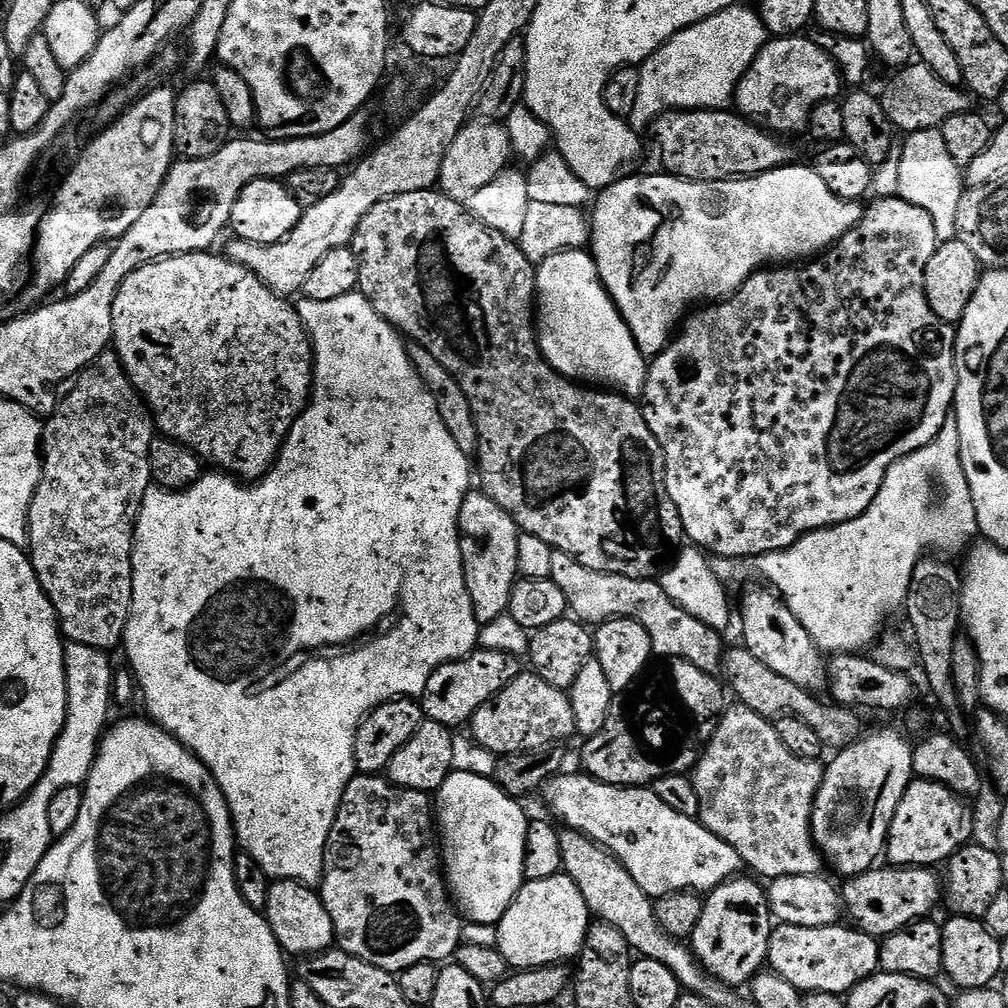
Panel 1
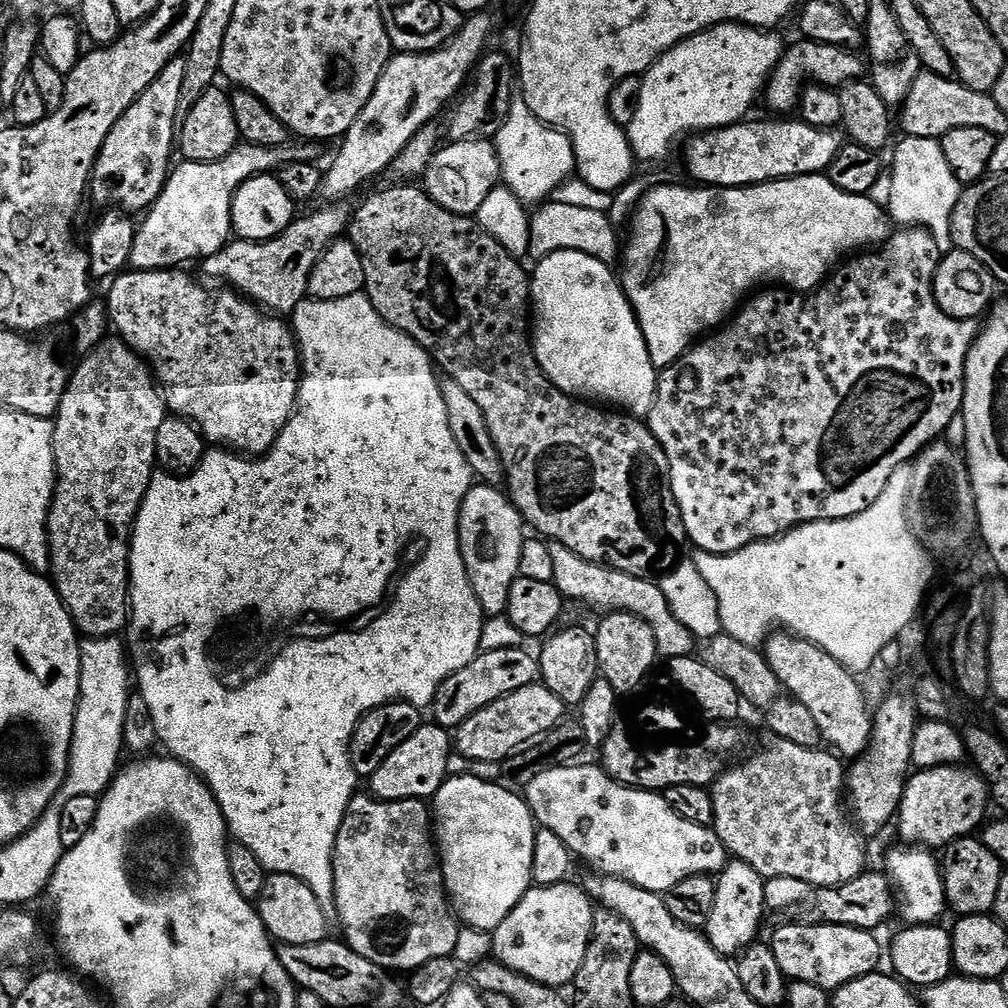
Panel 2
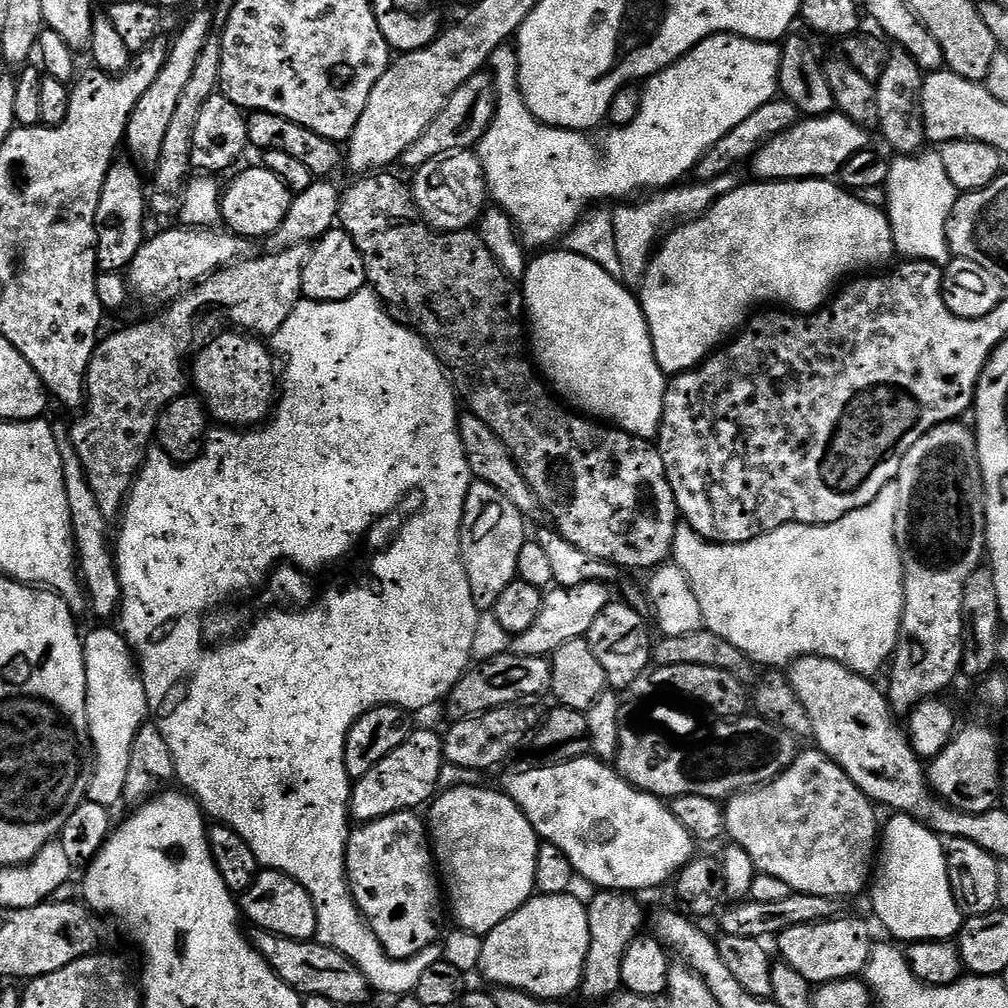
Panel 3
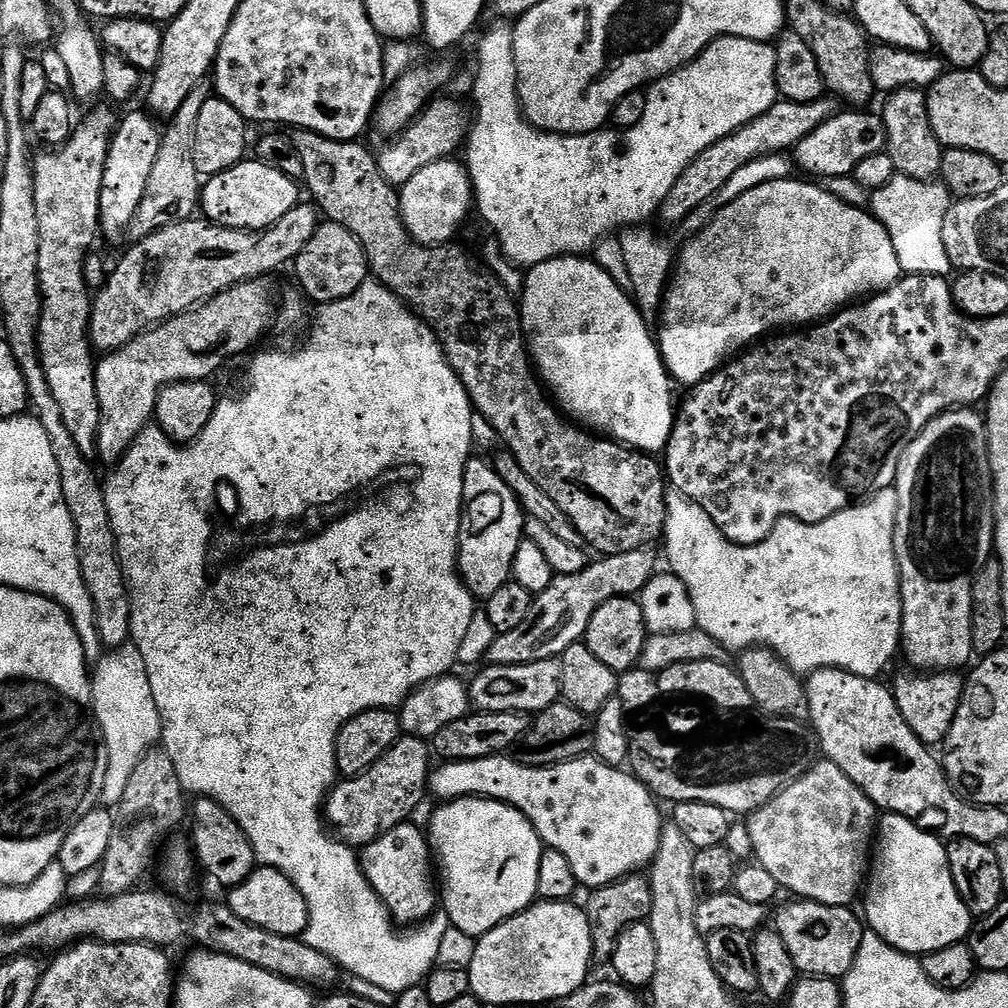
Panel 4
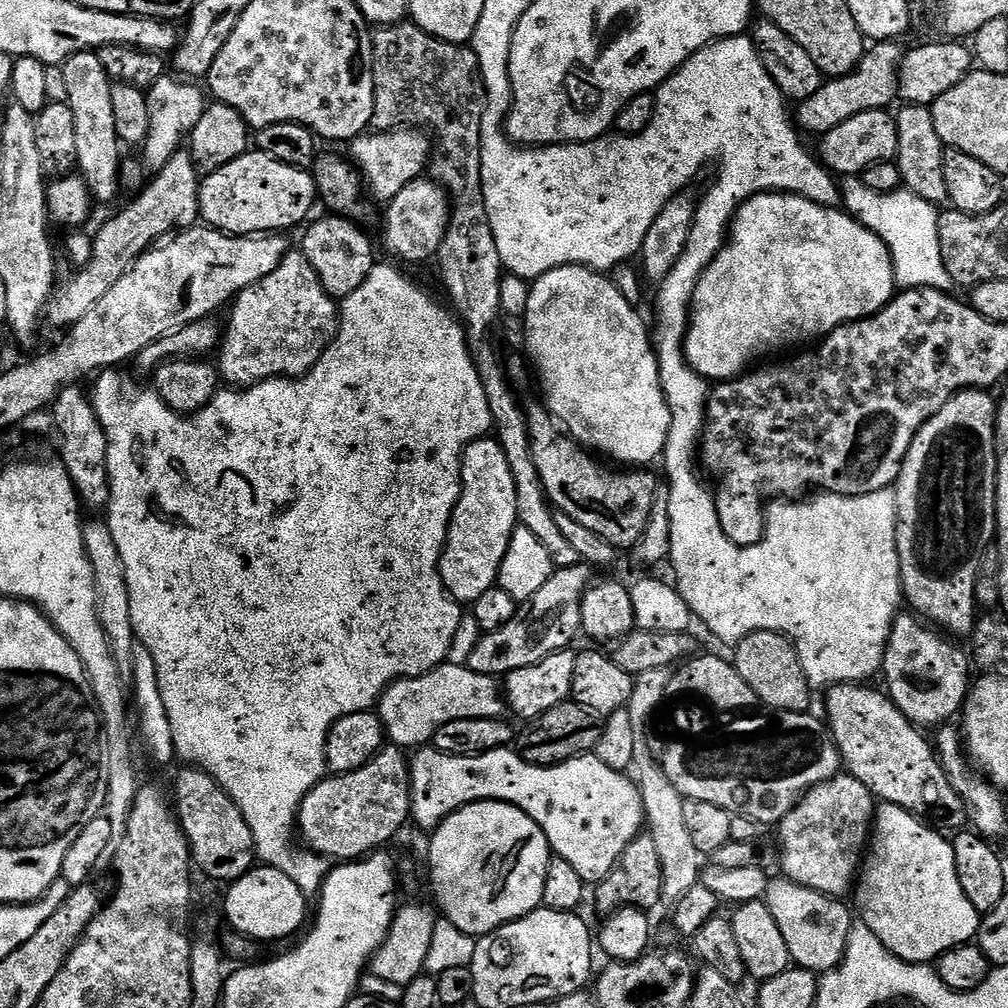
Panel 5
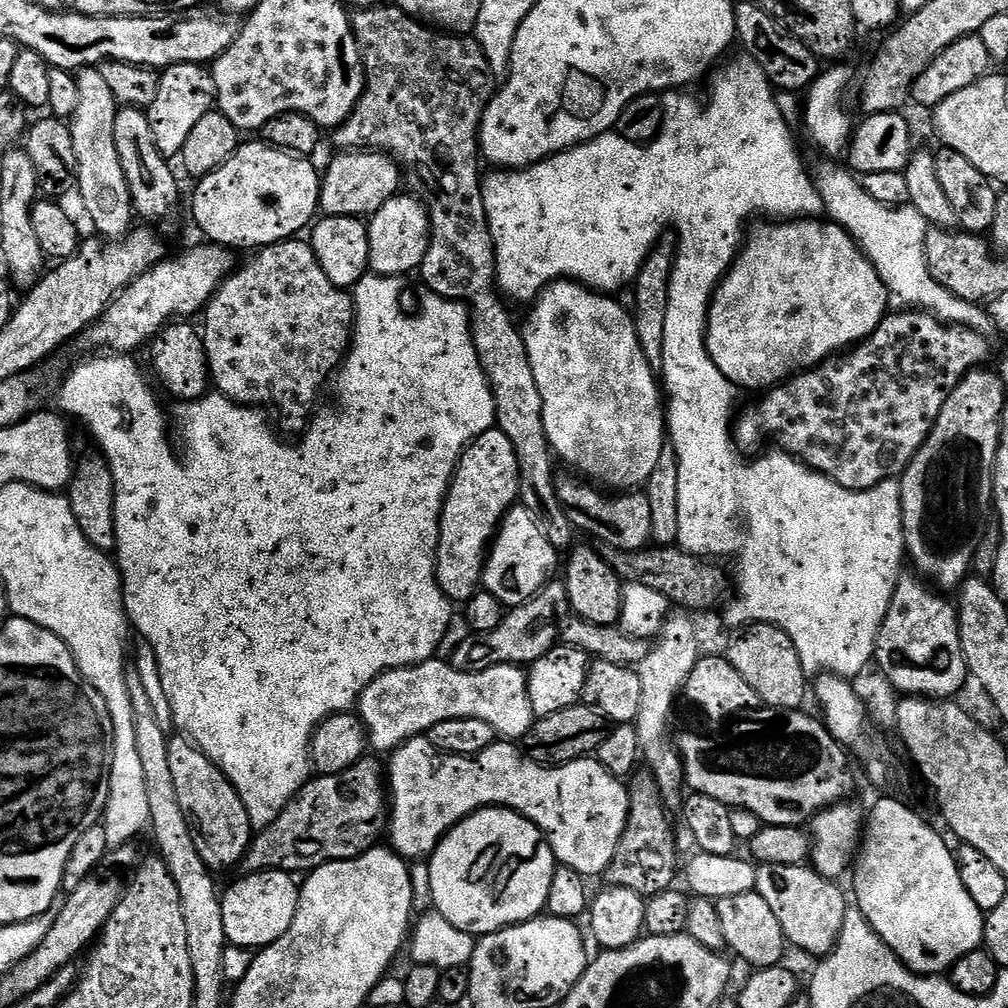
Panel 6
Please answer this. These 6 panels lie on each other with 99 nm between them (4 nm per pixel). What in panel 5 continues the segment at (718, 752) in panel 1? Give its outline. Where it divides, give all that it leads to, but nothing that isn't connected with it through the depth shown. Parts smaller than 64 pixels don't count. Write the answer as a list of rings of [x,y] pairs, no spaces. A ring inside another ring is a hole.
[[[841,774],[814,786],[796,803],[778,825],[778,864],[784,867],[783,875],[795,884],[806,886],[824,896],[844,898],[853,891],[862,868],[862,857],[870,843],[870,833],[874,827],[874,817],[878,801],[870,789],[862,786],[858,778]]]

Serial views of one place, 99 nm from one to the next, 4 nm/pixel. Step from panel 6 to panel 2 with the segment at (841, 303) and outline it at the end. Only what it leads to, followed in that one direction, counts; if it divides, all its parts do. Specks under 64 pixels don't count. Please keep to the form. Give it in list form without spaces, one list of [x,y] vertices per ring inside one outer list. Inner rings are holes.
[[[824,174],[819,176],[794,176],[791,180],[771,180],[768,184],[753,184],[750,188],[713,188],[711,186],[682,188],[681,186],[682,184],[678,182],[662,185],[652,188],[645,194],[631,217],[632,234],[622,248],[622,264],[624,260],[622,287],[628,296],[629,302],[632,303],[636,321],[640,323],[642,338],[646,338],[646,350],[650,350],[650,362],[657,370],[663,370],[669,368],[672,364],[676,364],[701,337],[719,329],[737,311],[738,305],[753,291],[751,288],[755,284],[768,286],[771,285],[768,284],[771,280],[781,280],[784,283],[781,285],[785,289],[807,294],[813,288],[820,287],[828,279],[833,269],[845,259],[846,254],[856,254],[869,246],[879,246],[890,235],[890,227],[888,228],[890,217],[883,207],[875,205],[869,195],[851,196],[842,190],[838,190],[838,186],[834,186],[834,182],[830,182],[827,175]]]

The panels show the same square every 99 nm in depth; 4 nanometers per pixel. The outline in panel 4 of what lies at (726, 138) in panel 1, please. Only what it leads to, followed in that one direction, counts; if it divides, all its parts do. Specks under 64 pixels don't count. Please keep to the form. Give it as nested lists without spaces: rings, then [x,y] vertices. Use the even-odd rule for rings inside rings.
[[[840,110],[834,118],[830,118],[826,122],[822,122],[822,126],[818,126],[818,130],[814,130],[814,134],[806,134],[806,138],[802,138],[802,142],[798,142],[798,146],[794,150],[794,164],[797,169],[800,168],[812,178],[820,178],[816,176],[844,176],[851,177],[852,171],[858,166],[858,162],[862,162],[862,158],[870,158],[870,154],[878,154],[885,151],[888,139],[886,138],[886,130],[884,129],[883,119],[879,115],[871,116],[868,110]]]

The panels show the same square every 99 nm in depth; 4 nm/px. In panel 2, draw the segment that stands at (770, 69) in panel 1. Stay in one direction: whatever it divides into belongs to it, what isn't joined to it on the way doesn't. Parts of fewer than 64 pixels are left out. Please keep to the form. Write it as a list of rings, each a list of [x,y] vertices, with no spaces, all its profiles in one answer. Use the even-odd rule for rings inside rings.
[[[801,39],[800,44],[789,43],[784,49],[776,68],[772,71],[766,85],[766,97],[768,104],[776,114],[792,114],[797,111],[800,95],[804,93],[806,85],[811,81],[814,84],[822,84],[826,88],[839,89],[845,84],[850,84],[861,79],[865,75],[866,64],[860,60],[851,48],[839,48],[838,46],[826,46],[822,42]]]

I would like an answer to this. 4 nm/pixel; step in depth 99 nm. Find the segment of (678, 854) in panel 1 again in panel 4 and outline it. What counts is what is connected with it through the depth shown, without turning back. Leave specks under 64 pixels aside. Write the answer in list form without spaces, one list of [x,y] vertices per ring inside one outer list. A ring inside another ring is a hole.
[[[508,754],[477,760],[453,760],[439,766],[441,768],[437,767],[430,776],[430,792],[437,796],[437,801],[447,802],[462,800],[466,796],[479,796],[511,804],[529,820],[547,847],[558,850],[558,854],[564,855],[570,861],[577,885],[584,887],[585,884],[585,889],[601,888],[626,875],[639,873],[647,869],[658,854],[665,821],[660,820],[661,805],[657,797],[631,771],[623,767],[612,768],[596,759],[595,755],[567,760],[566,763],[556,764],[552,768],[531,768],[518,763]]]

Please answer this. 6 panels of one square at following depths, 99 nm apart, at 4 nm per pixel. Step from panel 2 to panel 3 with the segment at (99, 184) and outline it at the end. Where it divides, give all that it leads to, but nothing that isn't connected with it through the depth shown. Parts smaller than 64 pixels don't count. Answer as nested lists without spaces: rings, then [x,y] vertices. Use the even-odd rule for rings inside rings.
[[[211,11],[194,13],[185,22],[184,29],[177,34],[176,41],[170,44],[166,62],[158,78],[154,78],[154,86],[150,86],[150,90],[142,94],[138,106],[134,106],[132,116],[128,120],[126,148],[128,144],[129,150],[132,151],[133,158],[131,159],[137,165],[154,166],[158,162],[162,154],[162,142],[166,139],[166,130],[174,118],[174,110],[178,106],[178,101],[182,98],[182,90],[186,90],[186,86],[190,83],[190,77],[194,74],[194,65],[198,63],[198,54],[202,52],[202,46],[206,44],[213,32],[213,13]]]

